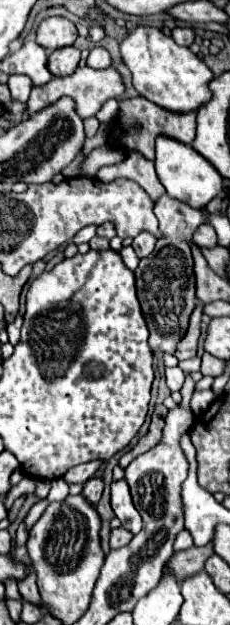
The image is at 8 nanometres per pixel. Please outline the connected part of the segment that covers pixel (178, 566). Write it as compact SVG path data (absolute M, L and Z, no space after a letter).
M211 543L205 545L205 547L191 547L191 549L175 553L167 561L169 565L165 565L165 567L173 573L175 581L183 581L183 577L195 575L197 571L201 571L201 567L205 565L205 559L209 555L213 555L213 545Z

